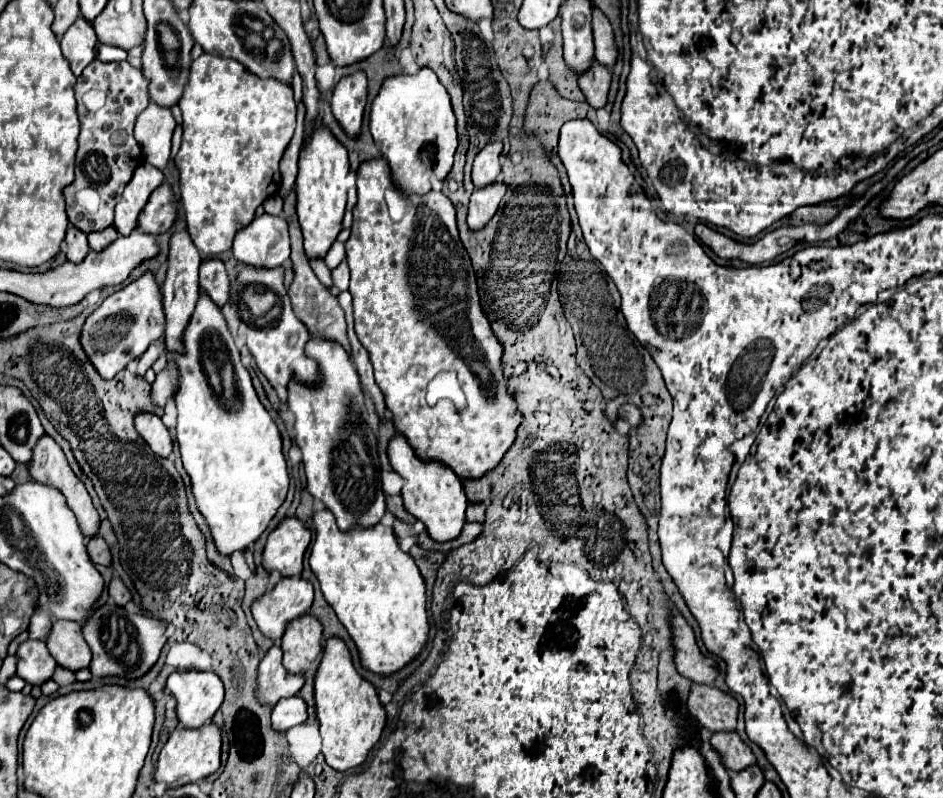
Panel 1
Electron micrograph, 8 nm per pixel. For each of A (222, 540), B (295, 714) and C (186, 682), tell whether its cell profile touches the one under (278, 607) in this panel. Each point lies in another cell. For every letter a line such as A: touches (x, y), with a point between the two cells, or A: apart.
A: apart
B: apart
C: apart

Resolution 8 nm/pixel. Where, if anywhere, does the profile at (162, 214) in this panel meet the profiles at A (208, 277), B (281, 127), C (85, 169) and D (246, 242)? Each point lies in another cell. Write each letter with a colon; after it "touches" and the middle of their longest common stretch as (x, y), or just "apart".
A: apart
B: touches (179, 203)
C: apart
D: apart

